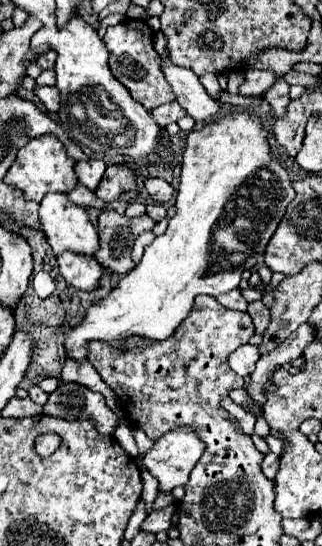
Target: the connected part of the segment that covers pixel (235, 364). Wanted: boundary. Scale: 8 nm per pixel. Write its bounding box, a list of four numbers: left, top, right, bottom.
[228,343,260,377]

